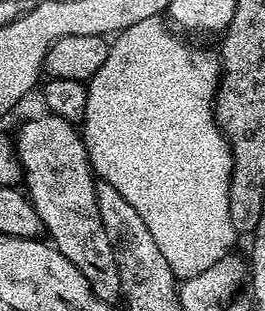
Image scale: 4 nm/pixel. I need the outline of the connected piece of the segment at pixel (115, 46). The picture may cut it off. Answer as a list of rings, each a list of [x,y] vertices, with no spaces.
[[[157,16],[150,20],[138,20],[138,24],[130,24],[130,28],[119,31],[111,39],[106,61],[94,76],[88,79],[86,85],[88,95],[86,96],[86,116],[82,123],[82,137],[89,164],[92,166],[95,177],[106,184],[114,184],[118,192],[122,192],[127,202],[138,211],[138,216],[146,220],[146,228],[150,228],[150,236],[154,236],[154,244],[166,256],[166,260],[172,265],[177,279],[183,280],[198,276],[198,272],[206,272],[204,266],[200,266],[200,250],[216,250],[216,242],[224,246],[224,234],[228,234],[228,242],[237,245],[238,235],[236,229],[230,224],[230,208],[228,207],[228,189],[230,188],[230,176],[232,171],[228,168],[228,160],[232,157],[232,150],[220,126],[216,123],[216,90],[220,87],[220,59],[215,53],[208,50],[199,50],[191,46],[179,33],[170,29],[169,23],[163,17]]]

